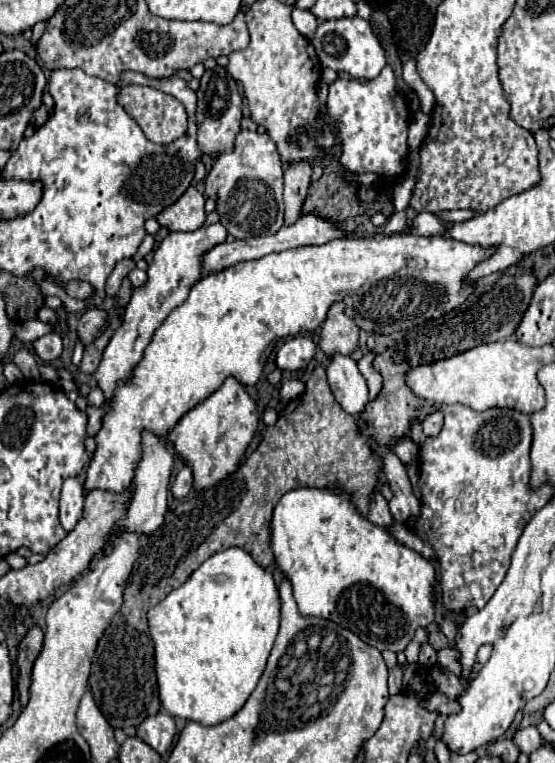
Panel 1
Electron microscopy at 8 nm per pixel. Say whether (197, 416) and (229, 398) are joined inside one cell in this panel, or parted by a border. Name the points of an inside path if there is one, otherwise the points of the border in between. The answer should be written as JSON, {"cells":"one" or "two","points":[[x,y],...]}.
{"cells":"one","points":[[199,414]]}

